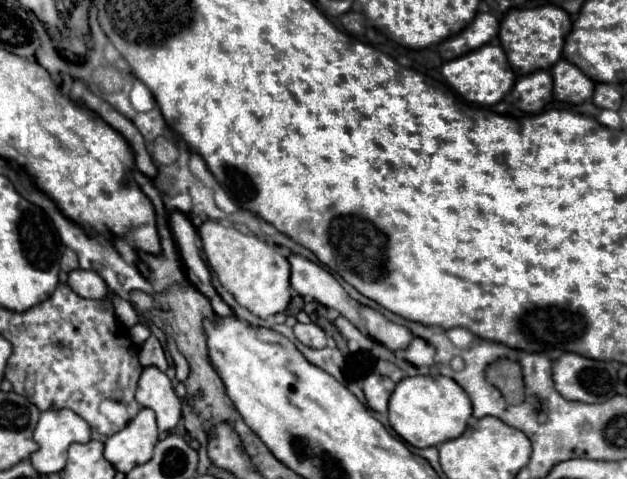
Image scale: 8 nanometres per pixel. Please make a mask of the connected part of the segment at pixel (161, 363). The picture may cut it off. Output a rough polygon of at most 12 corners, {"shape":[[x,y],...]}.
{"shape":[[150,336],[140,348],[140,364],[166,372],[162,344]]}

